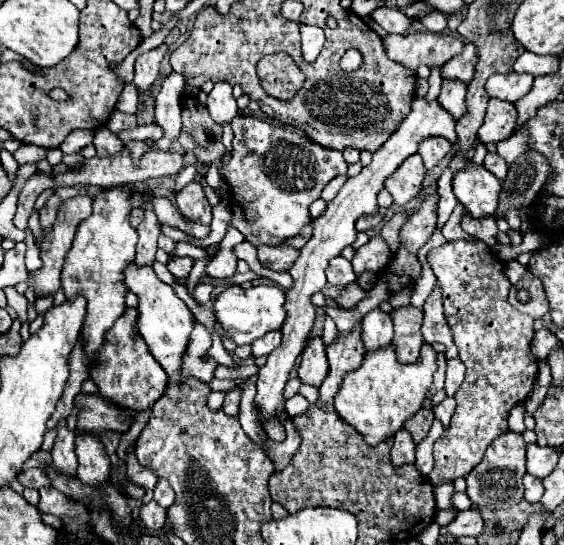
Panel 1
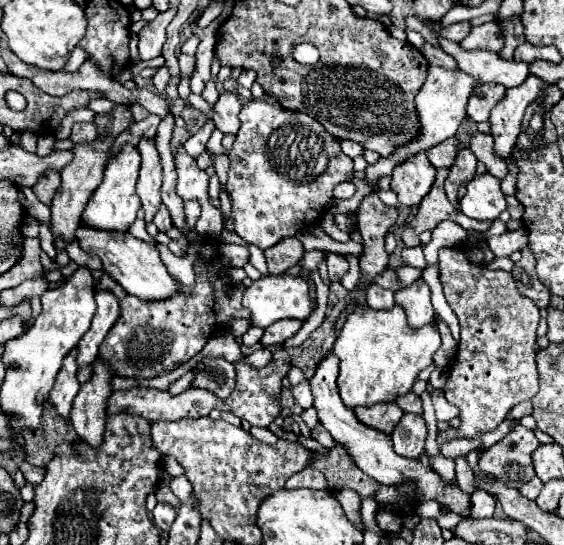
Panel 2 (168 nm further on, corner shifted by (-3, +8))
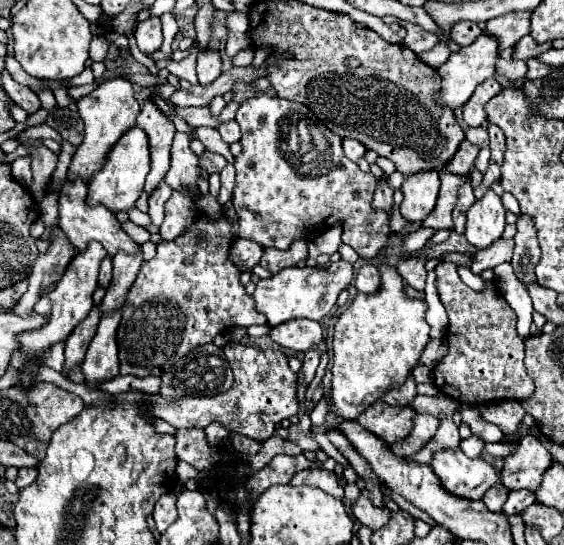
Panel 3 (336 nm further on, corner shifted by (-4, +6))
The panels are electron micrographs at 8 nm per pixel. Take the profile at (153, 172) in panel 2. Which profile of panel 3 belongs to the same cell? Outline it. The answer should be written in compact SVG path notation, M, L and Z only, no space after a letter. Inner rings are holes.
M147 98L137 116L137 126L141 126L149 136L151 172L147 174L145 192L151 194L153 188L157 188L157 182L161 182L169 170L169 150L175 136L175 124L161 112L153 98Z

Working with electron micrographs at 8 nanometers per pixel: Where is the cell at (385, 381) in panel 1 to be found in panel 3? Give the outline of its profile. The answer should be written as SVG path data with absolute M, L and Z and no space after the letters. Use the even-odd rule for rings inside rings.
M381 264L381 288L375 294L357 294L349 308L339 316L333 334L333 380L331 380L331 414L321 426L313 424L313 434L335 430L341 422L357 416L379 400L385 390L401 386L429 342L429 324L425 322L427 304L405 294L405 282L393 266Z

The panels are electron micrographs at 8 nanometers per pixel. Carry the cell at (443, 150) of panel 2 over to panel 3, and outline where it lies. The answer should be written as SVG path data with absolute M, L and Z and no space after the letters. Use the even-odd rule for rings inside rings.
M463 140L457 154L453 156L453 162L449 162L449 166L445 166L445 170L449 170L451 174L461 174L467 176L475 164L475 158L479 154L479 146L471 144L469 140Z

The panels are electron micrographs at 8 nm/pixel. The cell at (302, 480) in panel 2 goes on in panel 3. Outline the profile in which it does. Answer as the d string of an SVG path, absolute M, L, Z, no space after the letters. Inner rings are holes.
M309 466L301 472L297 472L293 478L291 478L291 484L299 486L299 484L309 484L309 486L317 486L321 488L323 492L329 492L331 496L335 498L343 498L343 488L337 484L337 478L333 472L329 470L323 470L323 468L315 468L315 466Z

